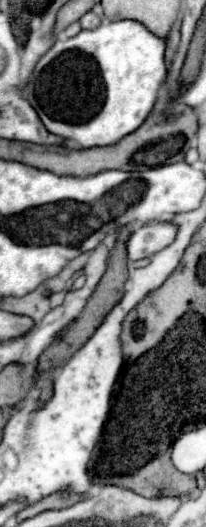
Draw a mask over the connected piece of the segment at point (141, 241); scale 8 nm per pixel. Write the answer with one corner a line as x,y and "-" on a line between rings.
158,222
158,224
144,224
142,228
138,228
128,244
126,244
126,250
128,250
128,260
134,262
134,260
140,260
140,258
146,258
146,256
152,256
154,252
166,248
176,236
176,226
170,224
170,222

